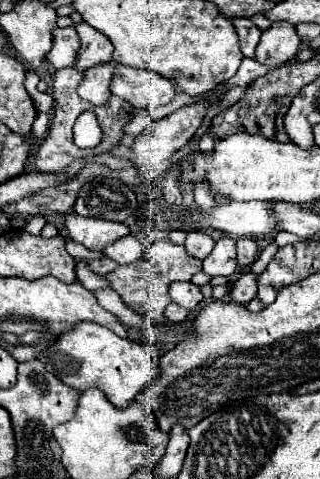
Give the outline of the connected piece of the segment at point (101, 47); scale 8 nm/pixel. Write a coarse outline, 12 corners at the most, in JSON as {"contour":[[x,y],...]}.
{"contour":[[87,23],[75,25],[81,37],[79,71],[111,61],[113,45]]}

